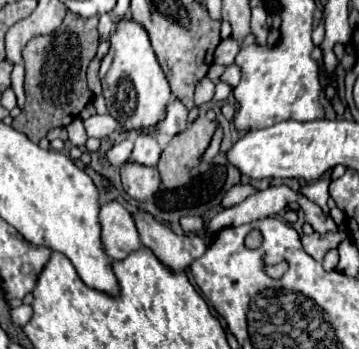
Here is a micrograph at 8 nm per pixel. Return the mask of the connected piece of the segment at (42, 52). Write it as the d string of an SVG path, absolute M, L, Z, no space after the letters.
M66 13L64 23L56 35L34 37L24 53L26 67L26 107L14 119L12 127L24 133L30 141L38 143L54 127L66 127L78 113L92 101L94 93L86 85L86 69L98 49L98 17L84 19L74 13Z

